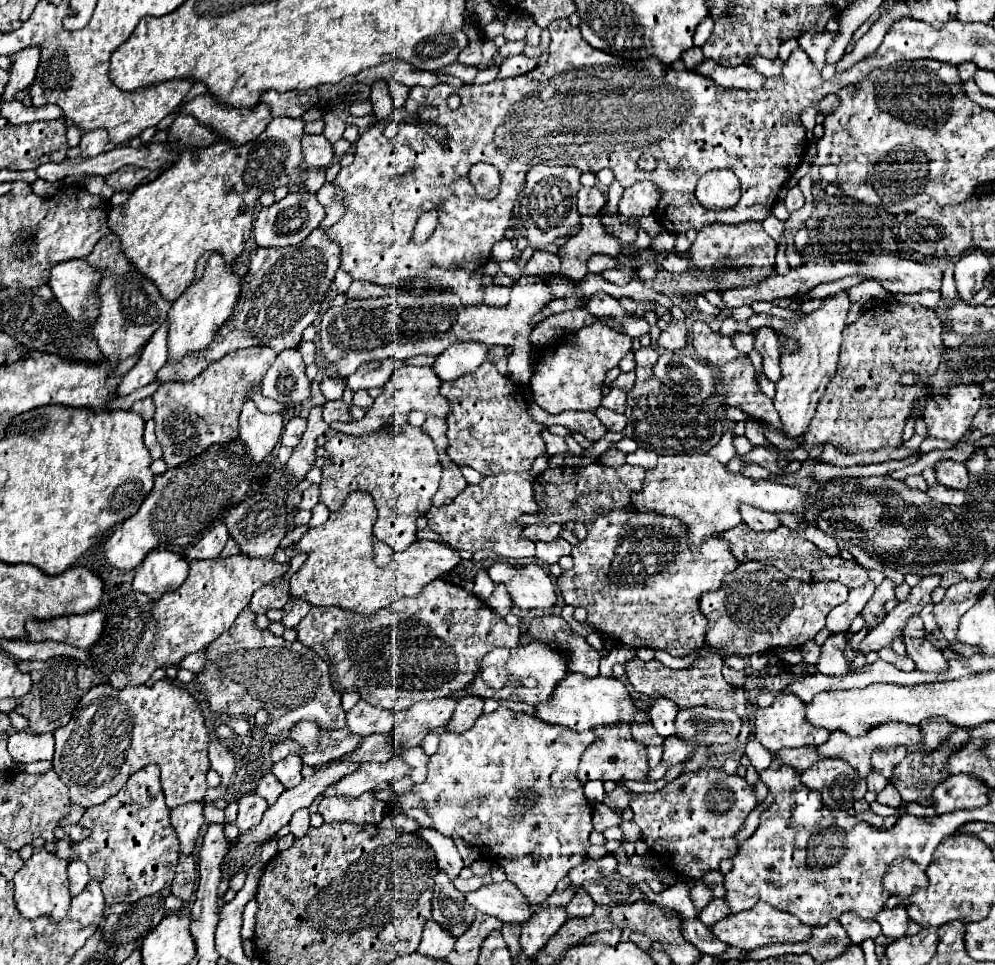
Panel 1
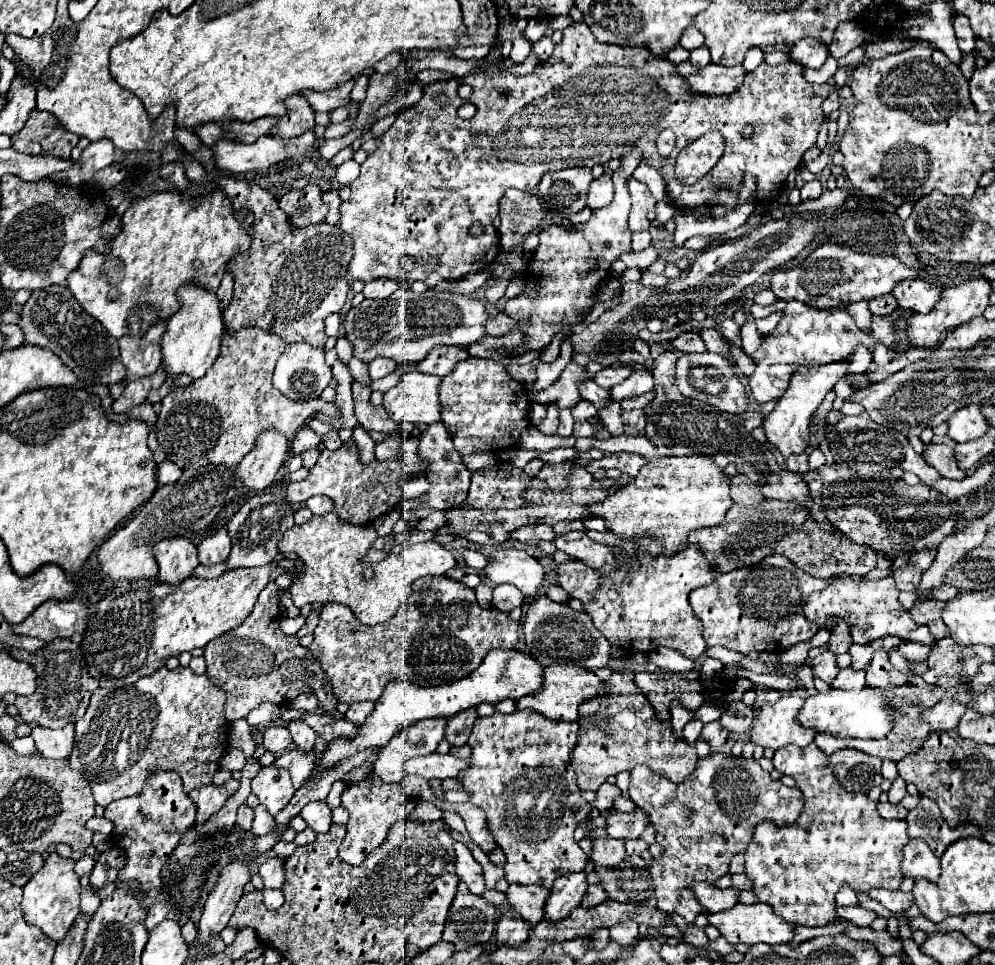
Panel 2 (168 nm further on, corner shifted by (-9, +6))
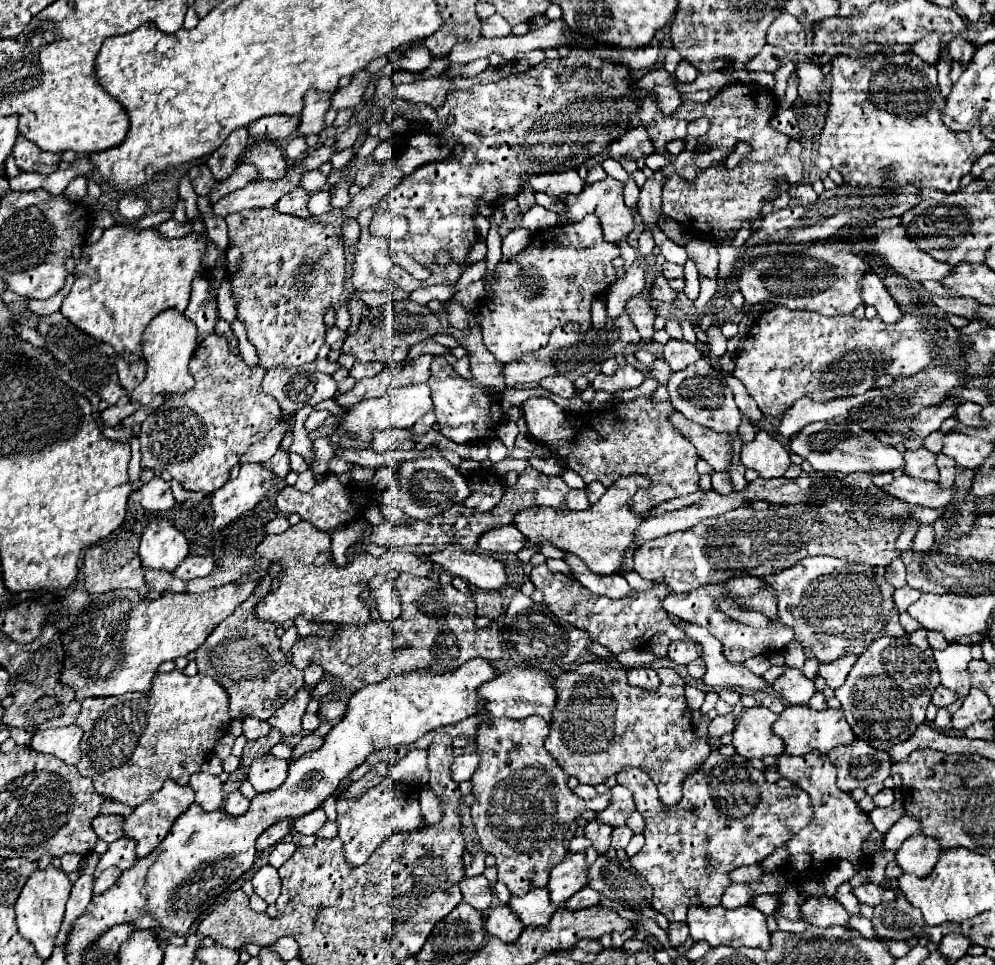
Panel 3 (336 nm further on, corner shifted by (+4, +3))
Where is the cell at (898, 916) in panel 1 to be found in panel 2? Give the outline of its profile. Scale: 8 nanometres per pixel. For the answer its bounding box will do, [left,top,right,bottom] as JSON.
[869,889,913,913]

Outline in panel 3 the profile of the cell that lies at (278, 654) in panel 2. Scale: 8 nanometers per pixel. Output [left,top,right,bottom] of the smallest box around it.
[196,576,302,720]

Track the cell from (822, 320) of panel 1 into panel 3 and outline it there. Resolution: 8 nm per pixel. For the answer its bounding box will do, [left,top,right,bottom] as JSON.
[740,430,790,478]

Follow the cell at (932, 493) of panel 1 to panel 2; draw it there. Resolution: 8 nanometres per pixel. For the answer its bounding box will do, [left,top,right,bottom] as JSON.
[825,413,941,485]

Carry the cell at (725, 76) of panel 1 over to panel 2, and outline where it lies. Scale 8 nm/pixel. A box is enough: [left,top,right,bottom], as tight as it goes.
[677,61,745,95]

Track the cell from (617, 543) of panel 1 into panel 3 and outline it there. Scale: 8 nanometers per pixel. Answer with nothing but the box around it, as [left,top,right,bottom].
[530,564,686,652]

